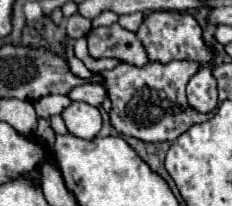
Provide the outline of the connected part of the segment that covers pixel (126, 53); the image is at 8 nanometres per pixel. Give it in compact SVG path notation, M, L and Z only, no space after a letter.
M117 23L109 27L91 29L87 35L87 41L89 41L89 55L95 59L115 57L135 67L149 63L145 47L137 39L137 35L119 27Z

